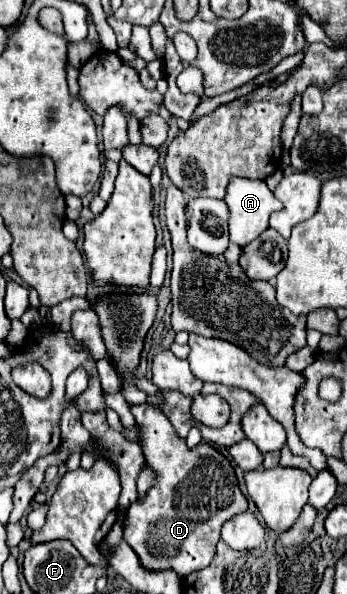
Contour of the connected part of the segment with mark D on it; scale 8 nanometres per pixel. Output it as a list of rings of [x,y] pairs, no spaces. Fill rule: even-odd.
[[[134,404],[132,414],[136,422],[142,426],[142,448],[148,464],[160,474],[154,488],[148,492],[148,496],[142,502],[134,502],[126,516],[124,516],[124,540],[134,548],[134,552],[140,556],[142,564],[146,568],[172,568],[174,572],[196,572],[210,564],[210,560],[216,554],[216,544],[220,540],[220,528],[224,522],[228,522],[232,516],[242,514],[248,510],[248,500],[238,488],[238,480],[234,474],[232,464],[224,454],[220,454],[212,444],[200,442],[196,448],[188,448],[186,440],[180,438],[170,420],[164,416],[164,412],[158,412],[152,404]]]

